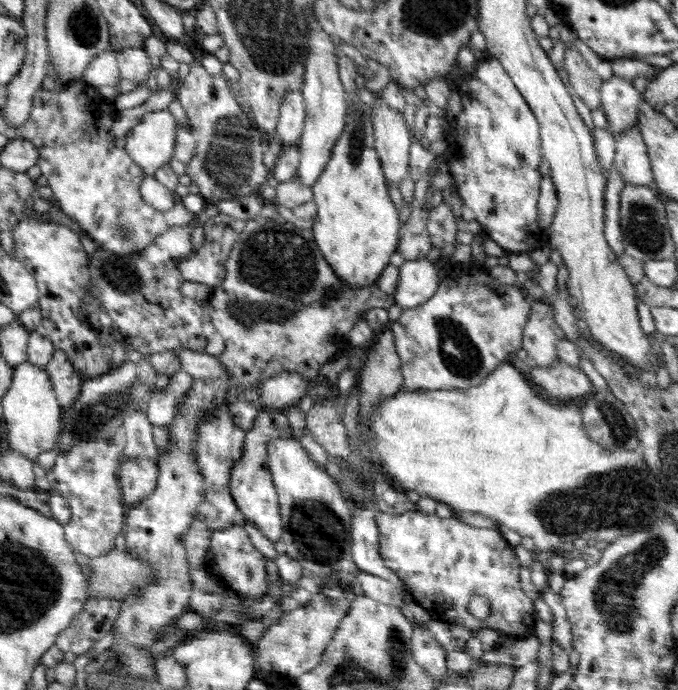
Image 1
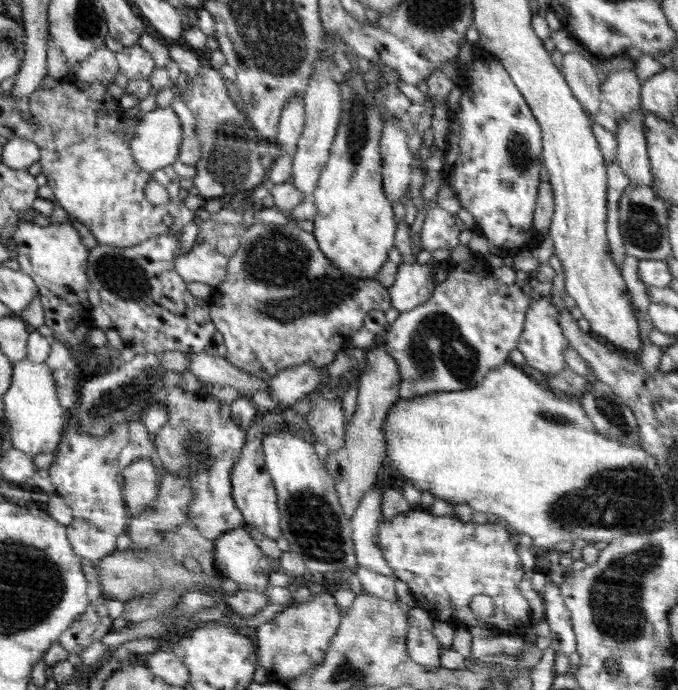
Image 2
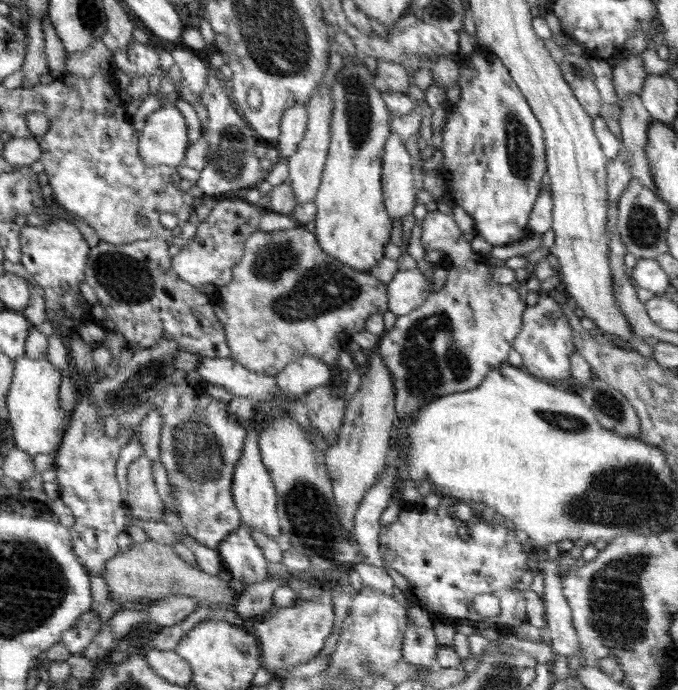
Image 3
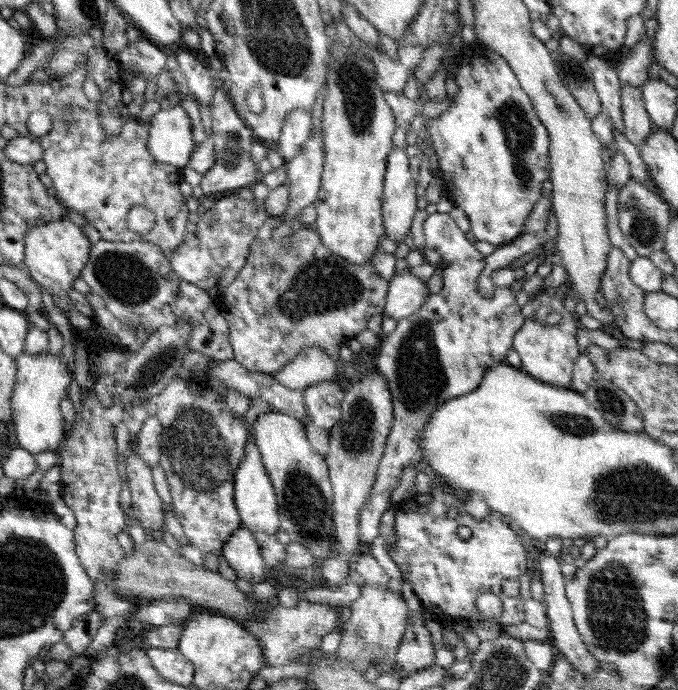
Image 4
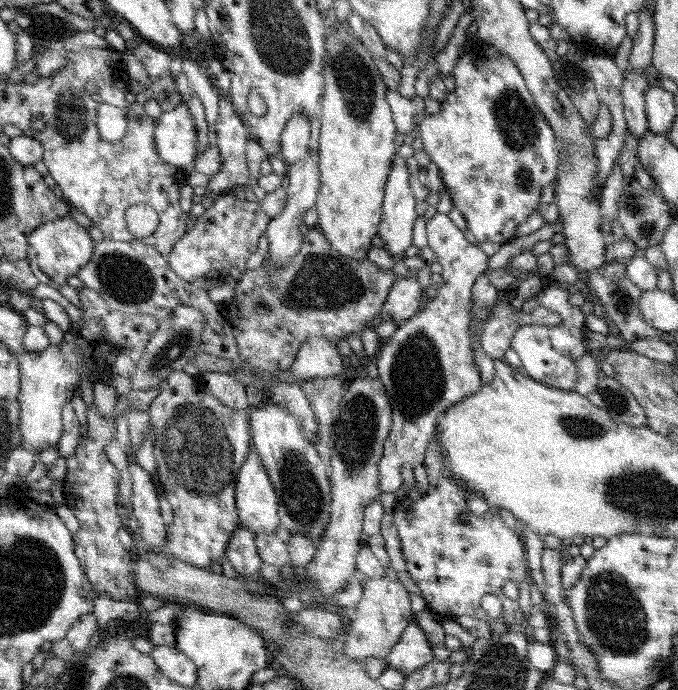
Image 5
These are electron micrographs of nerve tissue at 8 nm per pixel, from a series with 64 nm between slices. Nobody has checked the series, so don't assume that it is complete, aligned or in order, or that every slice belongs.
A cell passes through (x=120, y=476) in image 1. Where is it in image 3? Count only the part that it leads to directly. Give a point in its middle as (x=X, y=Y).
(x=142, y=500)

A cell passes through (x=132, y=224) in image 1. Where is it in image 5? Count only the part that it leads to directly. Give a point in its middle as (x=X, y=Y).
(x=102, y=179)

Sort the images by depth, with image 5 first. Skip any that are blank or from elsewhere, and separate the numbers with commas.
5, 4, 3, 2, 1

